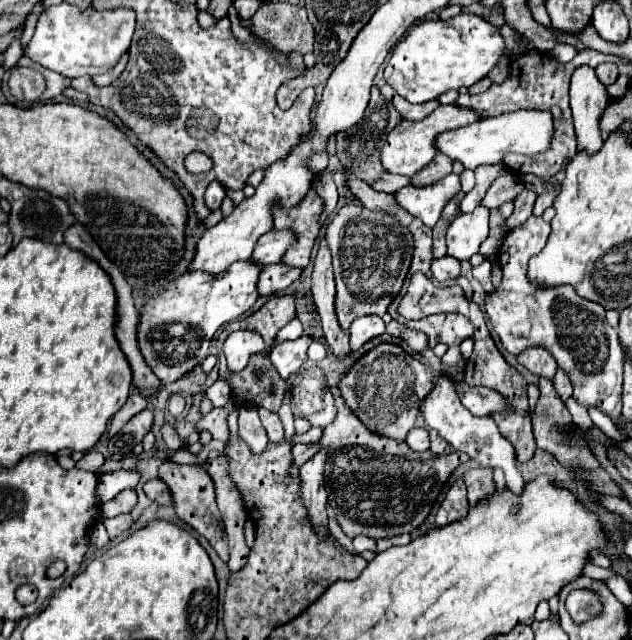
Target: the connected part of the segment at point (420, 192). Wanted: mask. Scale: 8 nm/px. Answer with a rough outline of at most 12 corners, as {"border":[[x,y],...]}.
{"border":[[459,175],[424,188],[403,187],[396,201],[434,227],[444,205],[460,193]]}

